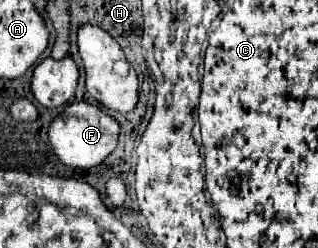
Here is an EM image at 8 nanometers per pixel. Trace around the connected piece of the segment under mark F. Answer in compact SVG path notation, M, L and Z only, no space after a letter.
M72 102L64 108L60 116L56 116L50 122L48 140L56 158L62 164L72 168L92 168L100 164L116 148L118 132L120 132L118 122L98 106L92 106L86 102Z

